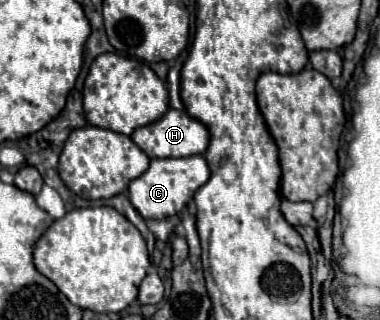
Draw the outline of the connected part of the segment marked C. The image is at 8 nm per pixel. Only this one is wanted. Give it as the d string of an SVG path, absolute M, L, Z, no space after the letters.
M191 155L181 159L151 159L149 169L129 183L129 199L143 219L165 219L179 213L195 195L195 191L207 183L211 171L203 155Z

